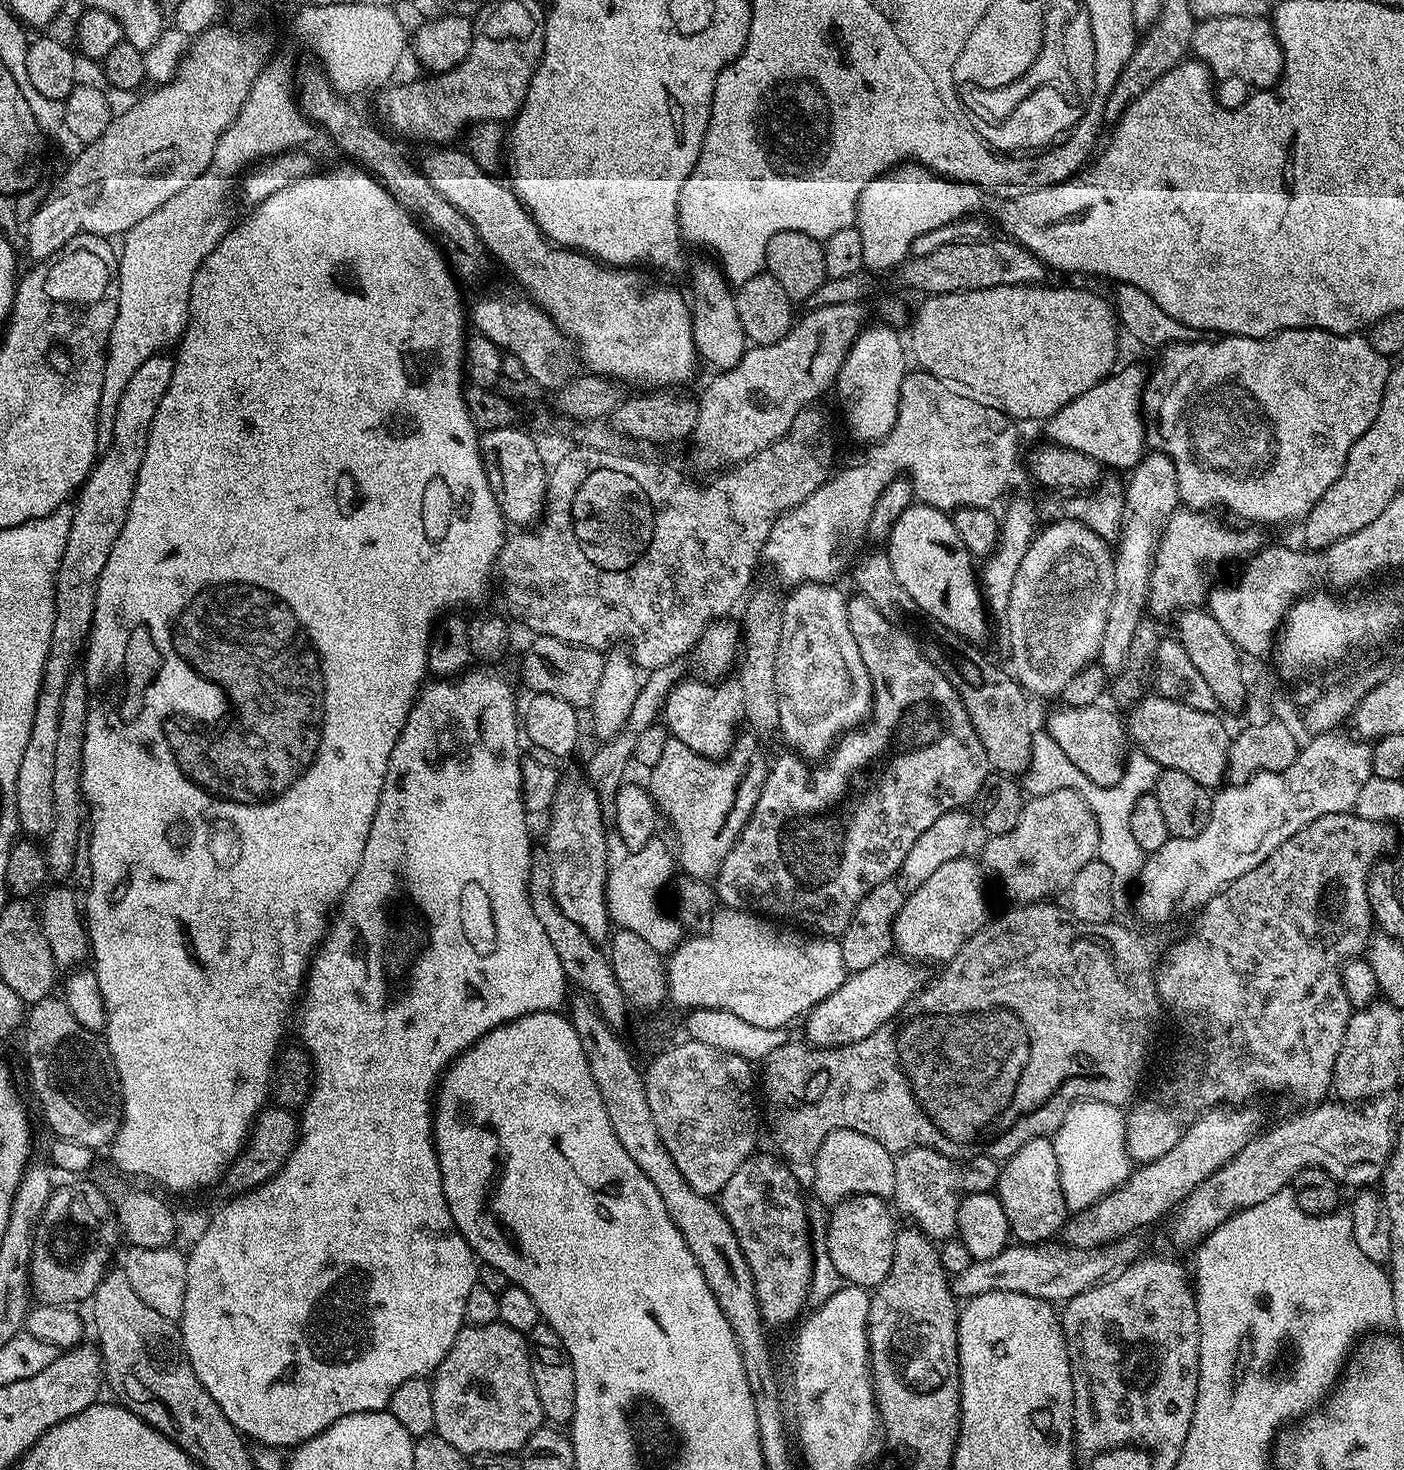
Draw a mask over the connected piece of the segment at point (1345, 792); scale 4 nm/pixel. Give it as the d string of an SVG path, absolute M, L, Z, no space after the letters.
M1335 730L1332 732L1321 732L1313 735L1312 741L1308 745L1301 747L1296 753L1296 761L1290 766L1286 766L1286 770L1281 772L1263 772L1254 778L1247 780L1245 784L1228 784L1221 787L1219 791L1213 795L1212 809L1210 810L1210 818L1206 822L1206 826L1202 826L1202 830L1198 834L1194 834L1194 838L1178 838L1171 837L1166 842L1166 846L1162 846L1162 850L1151 853L1145 859L1142 870L1138 877L1136 888L1136 912L1148 924L1164 924L1179 908L1192 908L1203 906L1210 898L1214 898L1229 884L1232 884L1238 878L1242 878L1242 874L1250 874L1250 870L1254 870L1258 866L1262 866L1262 862L1266 862L1266 858L1270 858L1270 854L1274 854L1274 850L1278 850L1278 846L1282 846L1282 842L1286 842L1290 838L1294 838L1294 834L1298 834L1298 830L1302 830L1310 822L1314 822L1318 818L1322 818L1326 814L1338 814L1339 812L1351 812L1355 804L1358 802L1358 796L1362 791L1368 779L1372 775L1372 744L1365 742L1360 738L1353 738L1351 735L1343 736L1343 731Z

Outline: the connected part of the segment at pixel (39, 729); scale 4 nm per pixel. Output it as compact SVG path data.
M157 354L146 358L142 367L130 377L114 414L110 446L99 453L74 500L70 538L66 538L66 550L56 571L56 613L54 630L50 634L50 650L46 650L46 666L42 668L42 686L38 690L30 742L26 742L16 779L16 813L21 833L28 838L47 837L54 822L54 754L62 694L66 694L66 682L77 667L76 659L79 656L81 659L88 633L92 631L98 578L102 570L106 570L106 558L110 558L110 550L114 550L118 534L122 534L122 526L134 498L134 486L142 466L152 419L158 410L158 402L162 402L162 394L166 394L170 386L173 363L171 355Z

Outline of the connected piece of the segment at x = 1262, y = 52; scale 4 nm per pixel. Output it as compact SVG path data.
M1210 16L1201 19L1194 30L1190 52L1208 67L1209 72L1225 72L1228 76L1237 76L1242 83L1253 84L1251 87L1256 90L1272 88L1284 74L1284 51L1280 49L1271 19L1264 16Z

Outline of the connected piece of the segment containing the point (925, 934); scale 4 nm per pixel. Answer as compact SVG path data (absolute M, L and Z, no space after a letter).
M961 858L954 862L946 862L946 866L938 866L926 882L915 885L907 893L902 910L896 916L896 921L892 927L892 943L895 951L901 957L909 961L924 962L922 960L940 960L947 962L958 954L958 950L970 937L980 928L983 928L990 919L988 913L988 900L984 897L984 876L986 872L979 863L976 864L969 858Z

